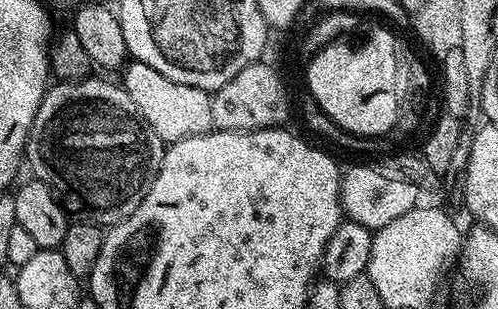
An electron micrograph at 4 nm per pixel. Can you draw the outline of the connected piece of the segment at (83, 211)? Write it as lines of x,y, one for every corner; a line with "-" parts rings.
87,76
78,82
58,80
47,89
26,138
24,162
27,167
30,165
34,173
31,175
56,196
71,219
109,228
140,208
140,200
144,200
152,180
156,180
160,172
164,143
140,116
136,104
132,104
132,96
128,96
121,84
94,77

